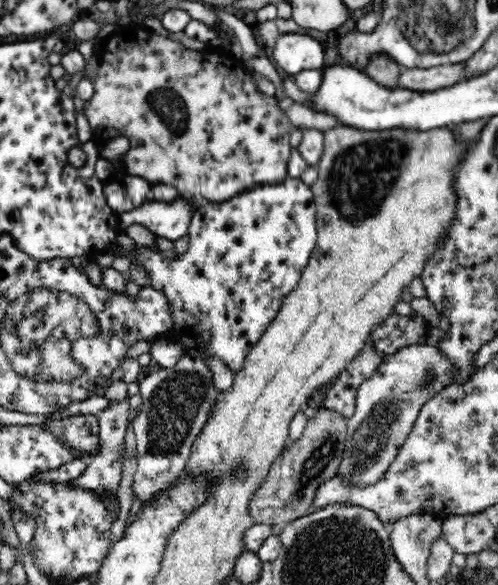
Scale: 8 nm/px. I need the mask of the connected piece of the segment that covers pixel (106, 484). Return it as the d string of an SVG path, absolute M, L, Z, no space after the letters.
M156 362L150 363L141 368L139 377L134 382L127 384L127 396L121 401L109 401L109 405L97 414L99 422L99 438L101 442L100 454L92 455L86 459L86 468L78 478L71 480L71 484L80 490L117 490L122 478L122 450L124 450L124 434L128 428L128 412L139 397L139 384L144 377L160 370L160 365Z

